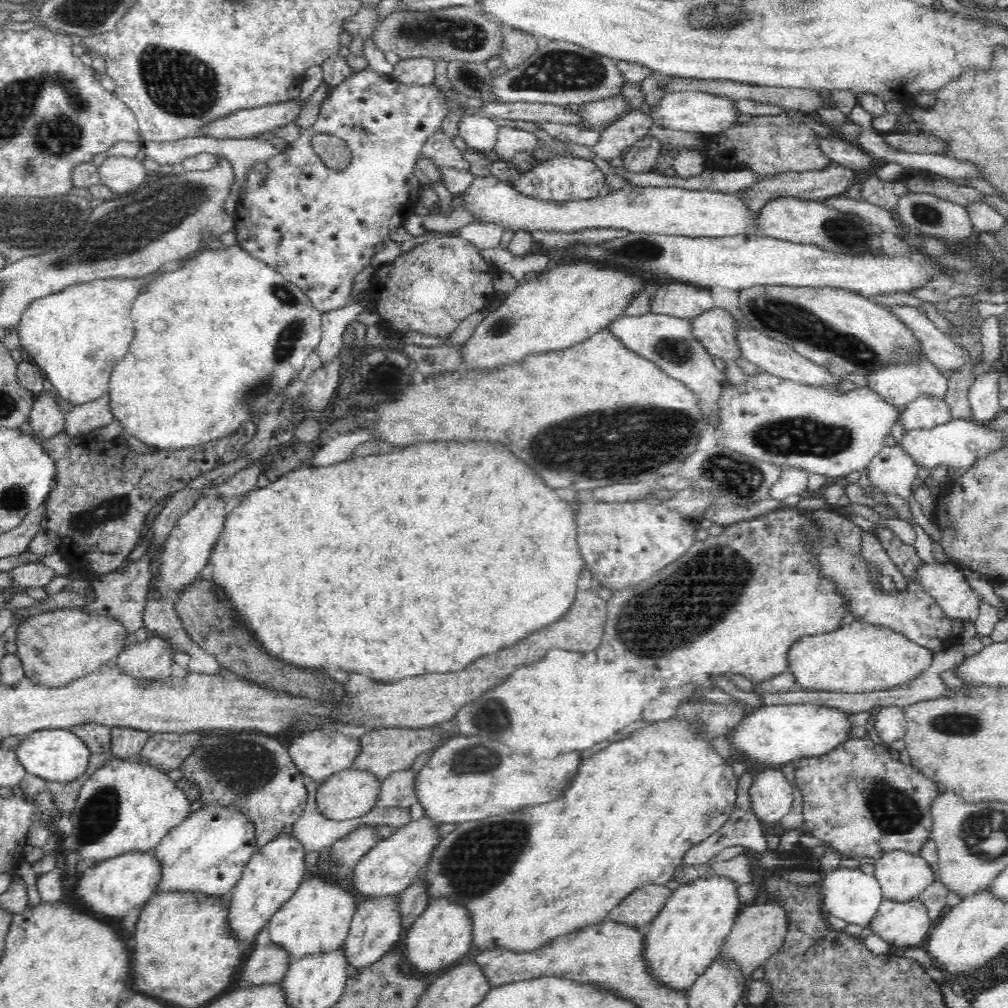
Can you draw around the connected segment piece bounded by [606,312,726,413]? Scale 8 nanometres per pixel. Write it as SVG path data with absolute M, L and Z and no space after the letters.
M654 312L640 317L624 315L611 322L606 329L628 352L652 362L666 376L681 382L714 412L714 402L726 379L724 373L714 365L708 349L694 338L691 319L684 320Z

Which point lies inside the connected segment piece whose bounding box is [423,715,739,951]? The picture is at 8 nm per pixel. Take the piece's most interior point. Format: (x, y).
(639, 807)

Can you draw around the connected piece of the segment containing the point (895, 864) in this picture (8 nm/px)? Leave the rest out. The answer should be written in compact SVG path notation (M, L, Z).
M893 851L876 859L874 876L884 897L899 902L919 897L926 887L936 882L933 866L920 853L904 851Z

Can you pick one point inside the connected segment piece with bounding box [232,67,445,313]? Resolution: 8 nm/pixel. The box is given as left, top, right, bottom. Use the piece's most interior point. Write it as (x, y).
(319, 227)

